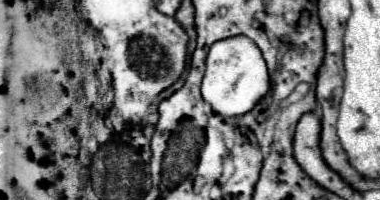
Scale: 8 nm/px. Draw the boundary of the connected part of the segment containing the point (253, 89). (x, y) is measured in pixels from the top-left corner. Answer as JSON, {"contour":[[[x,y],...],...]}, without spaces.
{"contour":[[[230,37],[216,41],[210,47],[208,59],[206,59],[206,73],[202,81],[202,97],[214,113],[226,115],[226,117],[238,117],[254,109],[254,105],[268,93],[270,81],[264,57],[254,41],[248,37]]]}

